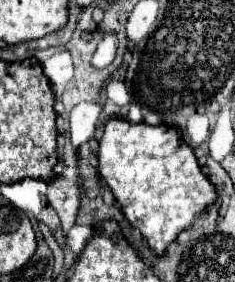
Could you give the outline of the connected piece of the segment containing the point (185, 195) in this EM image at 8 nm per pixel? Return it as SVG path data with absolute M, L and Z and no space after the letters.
M111 118L99 140L97 158L99 174L121 204L125 218L147 238L159 256L217 200L217 190L201 172L193 148L171 126L131 124L123 118Z

